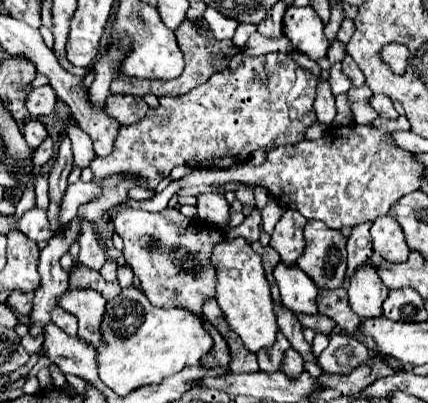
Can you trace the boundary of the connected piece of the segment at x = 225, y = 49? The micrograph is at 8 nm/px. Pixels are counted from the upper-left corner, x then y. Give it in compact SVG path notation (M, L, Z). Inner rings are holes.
M186 19L186 21L176 29L176 41L178 41L178 47L180 47L180 51L182 51L182 55L184 55L184 63L186 63L186 67L184 67L184 71L182 71L180 77L170 79L170 81L138 79L138 77L116 77L116 79L112 81L110 91L112 91L112 93L138 95L138 97L144 97L146 93L154 93L156 97L162 97L162 95L182 95L182 93L188 93L190 89L202 85L204 81L208 81L210 75L214 75L214 73L226 69L228 63L230 63L230 59L242 51L240 47L236 47L236 45L232 43L232 39L224 39L224 41L216 39L216 37L212 35L212 31L208 29L208 23L206 23L204 19L198 21L198 23ZM200 27L206 29L206 35L200 35L200 33L198 33Z

